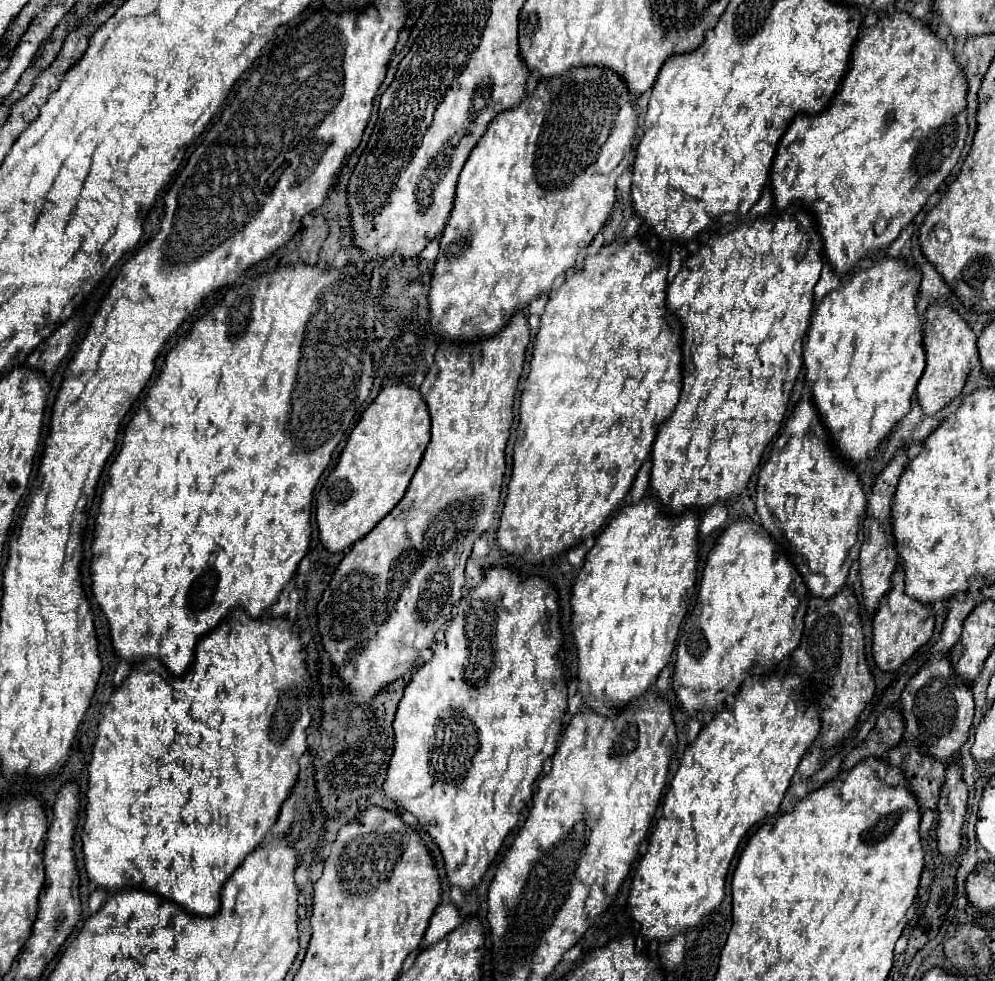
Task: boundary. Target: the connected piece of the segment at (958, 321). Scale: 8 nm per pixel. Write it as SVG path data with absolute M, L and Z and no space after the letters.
M936 299L928 305L924 315L924 349L926 349L926 369L918 381L916 399L922 405L926 415L938 413L950 399L958 397L966 377L978 363L978 349L976 349L976 335L970 325L952 309L946 299Z

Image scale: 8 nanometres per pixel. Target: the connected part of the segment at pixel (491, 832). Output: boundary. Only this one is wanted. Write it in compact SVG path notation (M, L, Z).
M490 565L484 571L484 579L480 585L470 589L466 597L456 605L456 615L452 623L444 629L444 639L436 643L434 655L422 667L418 667L404 689L404 697L400 699L396 719L394 719L394 755L390 759L388 777L384 783L384 793L388 799L394 799L402 809L410 811L418 817L418 821L426 827L434 843L440 847L446 863L448 883L458 885L462 889L472 889L480 883L488 865L494 861L504 837L518 823L518 815L524 809L526 801L532 797L532 783L542 771L544 761L554 755L558 747L558 739L562 735L562 723L568 707L568 675L564 669L564 661L560 659L560 649L564 645L564 635L560 629L560 603L558 591L548 579L542 577L520 577L514 567Z

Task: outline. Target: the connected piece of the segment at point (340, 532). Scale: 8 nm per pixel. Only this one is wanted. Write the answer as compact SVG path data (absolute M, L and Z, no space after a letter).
M406 383L384 387L374 403L362 413L336 469L318 493L316 519L320 541L328 551L346 551L398 505L428 443L430 413L422 393Z

